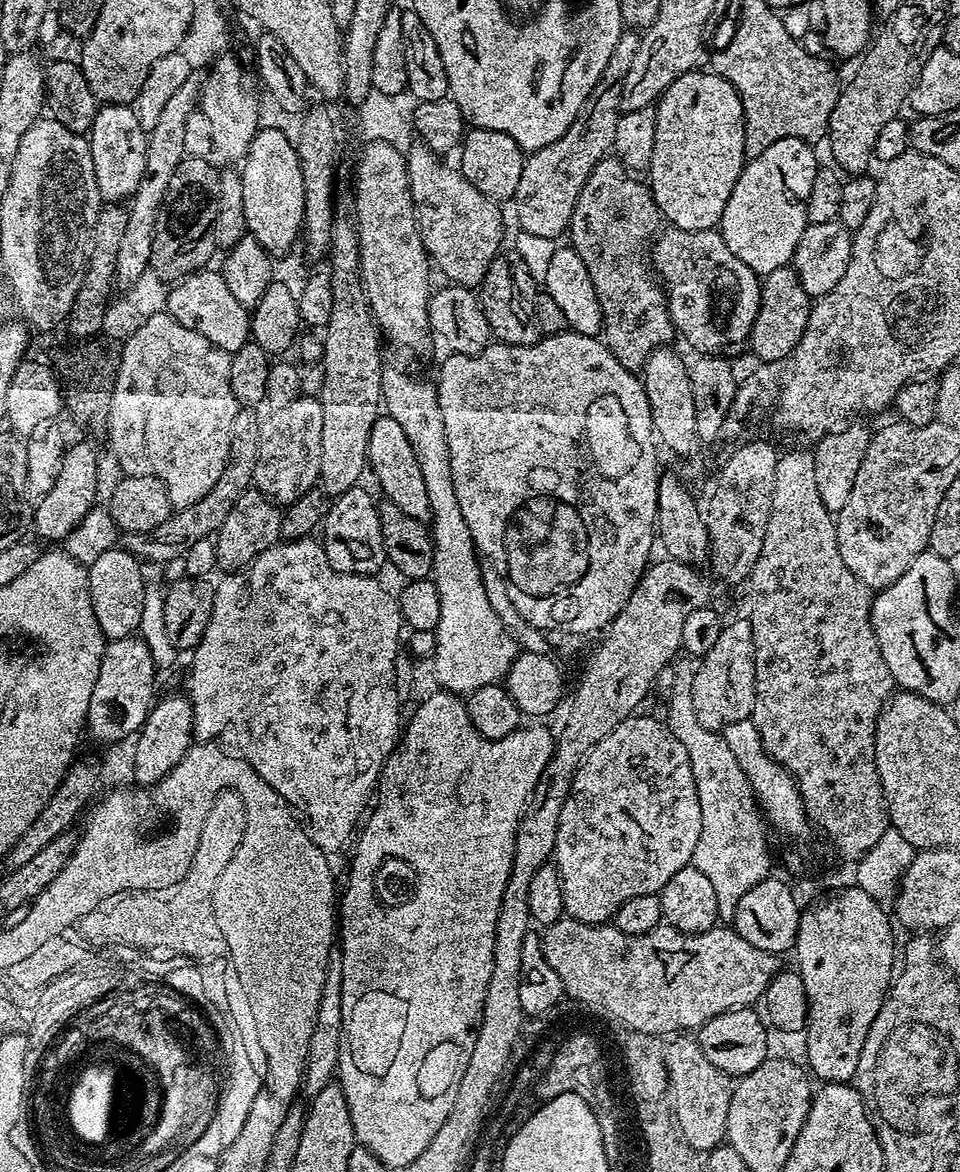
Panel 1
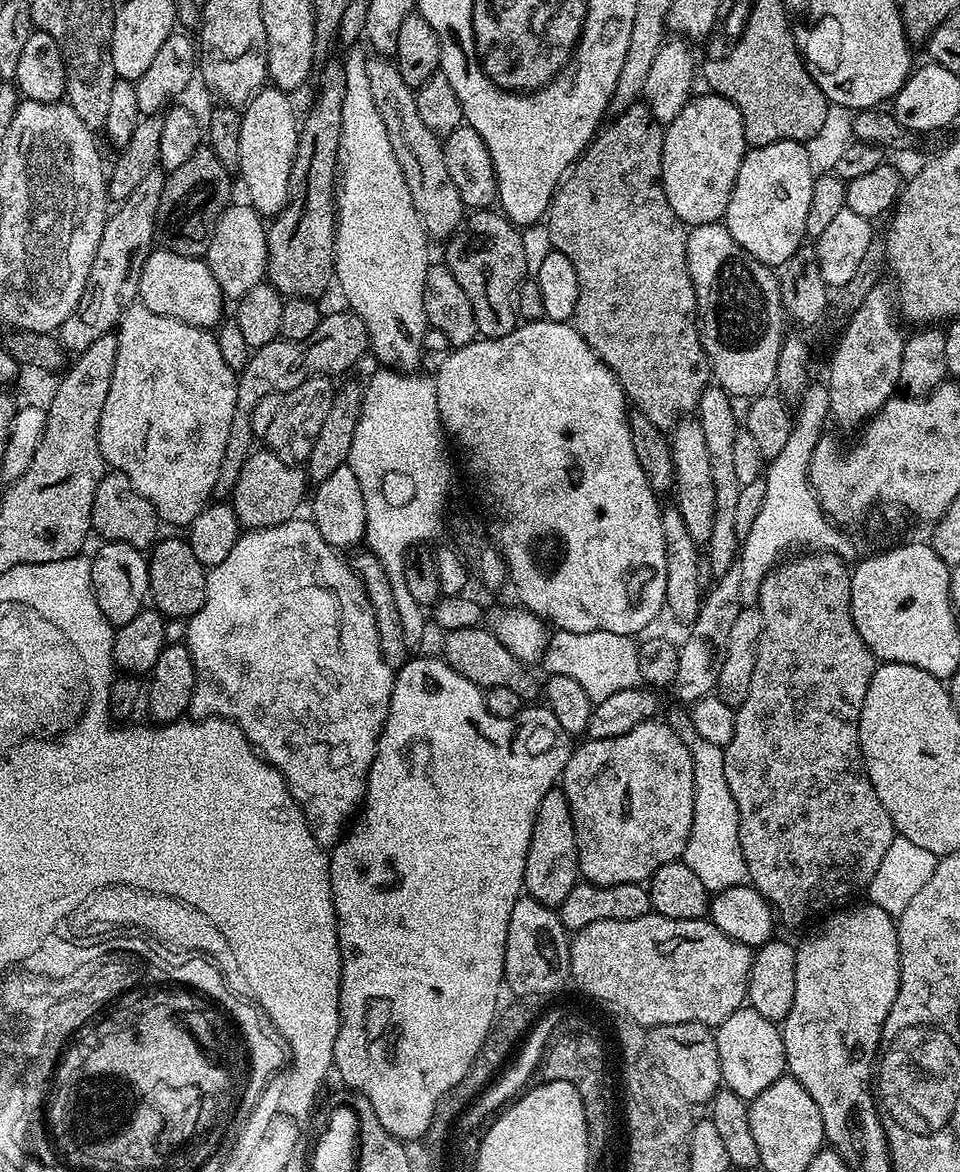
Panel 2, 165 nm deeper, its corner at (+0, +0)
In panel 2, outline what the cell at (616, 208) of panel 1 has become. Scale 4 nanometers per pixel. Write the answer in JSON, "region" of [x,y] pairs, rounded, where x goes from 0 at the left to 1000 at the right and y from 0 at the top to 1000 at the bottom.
{"region":[[[659,90],[653,92],[651,96],[645,96],[638,103],[634,102],[632,105],[628,107],[622,112],[618,120],[604,131],[603,135],[595,141],[594,146],[586,151],[585,156],[580,160],[575,173],[571,175],[571,180],[569,182],[569,192],[571,191],[571,205],[576,212],[585,217],[590,217],[590,220],[594,220],[594,224],[598,224],[598,230],[602,230],[602,258],[600,259],[600,268],[598,270],[598,279],[603,283],[604,288],[607,288],[611,294],[621,299],[621,304],[624,307],[628,308],[633,314],[638,316],[644,323],[646,328],[650,331],[651,339],[655,341],[655,344],[664,350],[670,352],[671,355],[677,357],[682,363],[689,365],[695,364],[695,361],[706,352],[717,353],[720,352],[727,345],[729,338],[732,336],[733,331],[740,328],[740,311],[738,310],[738,303],[733,300],[733,296],[729,291],[729,282],[727,279],[727,274],[725,272],[725,255],[723,254],[723,244],[719,241],[719,230],[715,227],[715,206],[717,206],[717,198],[715,197],[714,191],[705,186],[702,183],[702,179],[698,179],[698,172],[694,169],[692,165],[692,160],[688,154],[688,146],[690,145],[690,125],[692,124],[692,109],[690,108],[689,103],[683,102],[679,100],[679,96],[675,95],[674,91],[671,90]]]}

